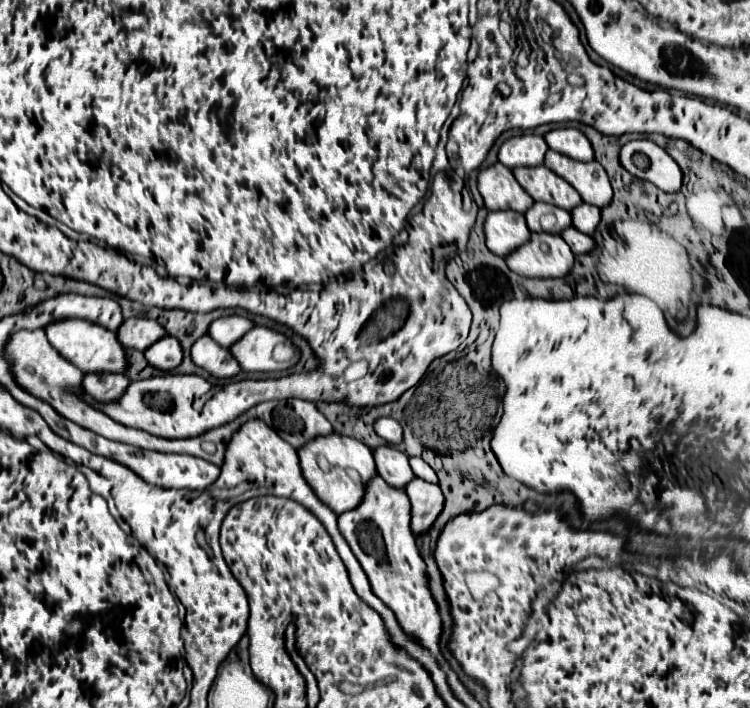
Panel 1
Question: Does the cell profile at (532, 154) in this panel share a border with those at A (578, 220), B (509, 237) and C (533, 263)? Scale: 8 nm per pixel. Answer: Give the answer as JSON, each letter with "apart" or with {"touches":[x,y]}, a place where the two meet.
{"A":"apart","B":"apart","C":"apart"}

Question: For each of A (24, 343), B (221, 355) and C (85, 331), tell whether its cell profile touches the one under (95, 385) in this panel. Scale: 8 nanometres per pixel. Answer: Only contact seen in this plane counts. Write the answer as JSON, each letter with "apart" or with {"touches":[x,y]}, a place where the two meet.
{"A":{"touches":[80,380]},"B":"apart","C":{"touches":[105,372]}}

